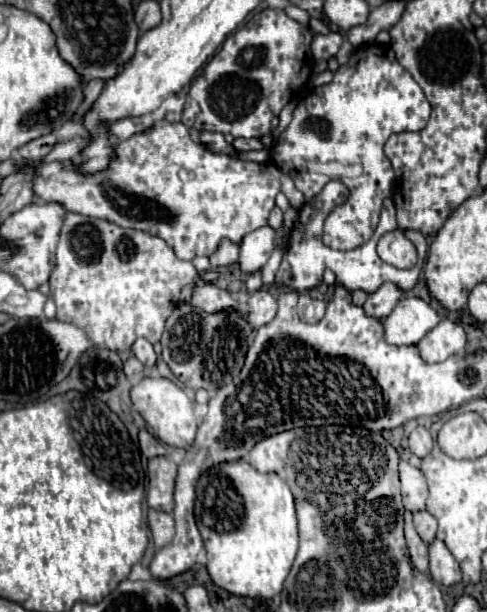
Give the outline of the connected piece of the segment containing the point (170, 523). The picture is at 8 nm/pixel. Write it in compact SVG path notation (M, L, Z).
M150 509L148 511L148 525L150 525L156 549L164 547L174 537L174 517L166 511Z

